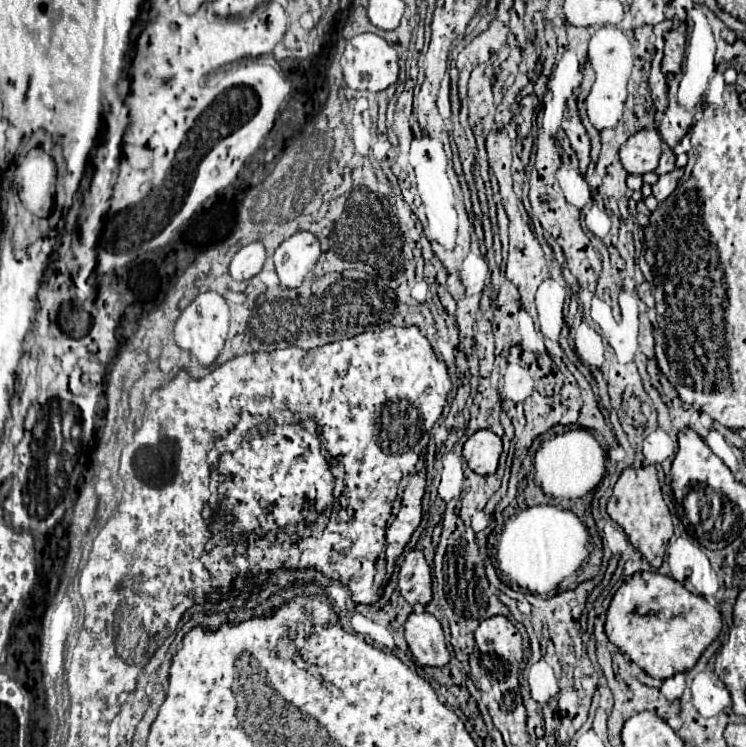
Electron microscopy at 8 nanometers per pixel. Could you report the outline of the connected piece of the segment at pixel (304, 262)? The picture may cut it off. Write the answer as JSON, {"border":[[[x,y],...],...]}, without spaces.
{"border":[[[298,232],[284,240],[274,252],[274,266],[280,284],[288,290],[298,288],[314,270],[320,256],[320,244],[310,232]]]}

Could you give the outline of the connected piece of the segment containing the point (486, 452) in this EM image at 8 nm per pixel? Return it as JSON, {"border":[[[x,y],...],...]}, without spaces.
{"border":[[[478,430],[466,440],[462,454],[470,470],[476,474],[494,474],[498,468],[498,458],[502,454],[502,440],[490,430]]]}

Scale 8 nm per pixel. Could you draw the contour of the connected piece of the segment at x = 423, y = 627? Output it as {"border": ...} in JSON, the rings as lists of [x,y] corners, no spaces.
{"border":[[[412,612],[406,620],[406,642],[416,662],[422,666],[444,666],[450,660],[444,630],[430,612]]]}

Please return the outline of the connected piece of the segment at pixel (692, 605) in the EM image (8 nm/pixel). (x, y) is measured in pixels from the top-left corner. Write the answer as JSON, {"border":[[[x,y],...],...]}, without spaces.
{"border":[[[636,572],[626,578],[610,602],[604,626],[614,646],[630,656],[646,674],[660,680],[678,672],[688,672],[718,638],[720,628],[722,616],[712,604],[688,592],[672,576],[662,576],[658,572]]]}

